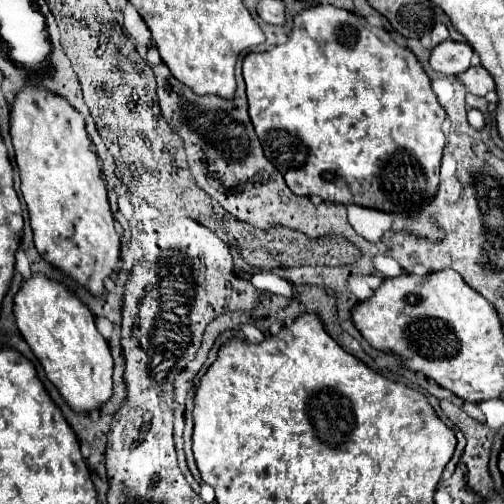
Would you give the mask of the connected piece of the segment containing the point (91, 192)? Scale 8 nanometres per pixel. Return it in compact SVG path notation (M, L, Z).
M27 86L11 102L9 134L15 148L15 160L21 176L21 194L29 210L35 248L47 262L61 268L65 274L89 288L93 294L101 296L105 292L103 278L111 276L117 268L121 238L115 230L115 220L109 210L107 188L101 176L99 158L91 150L91 138L85 130L83 116L69 102L65 102L63 96L53 94L45 88Z

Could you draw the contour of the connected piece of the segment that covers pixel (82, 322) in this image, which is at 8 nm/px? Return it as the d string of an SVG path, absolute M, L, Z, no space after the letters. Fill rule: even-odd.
M37 272L21 282L13 300L17 328L39 358L47 378L75 412L91 412L111 398L113 358L107 340L95 328L95 316L61 282Z

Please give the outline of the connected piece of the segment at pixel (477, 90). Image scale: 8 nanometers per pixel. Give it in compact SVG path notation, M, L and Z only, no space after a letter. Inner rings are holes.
M471 66L469 70L465 70L465 74L461 74L459 80L469 88L471 94L487 96L495 92L495 82L483 66Z

